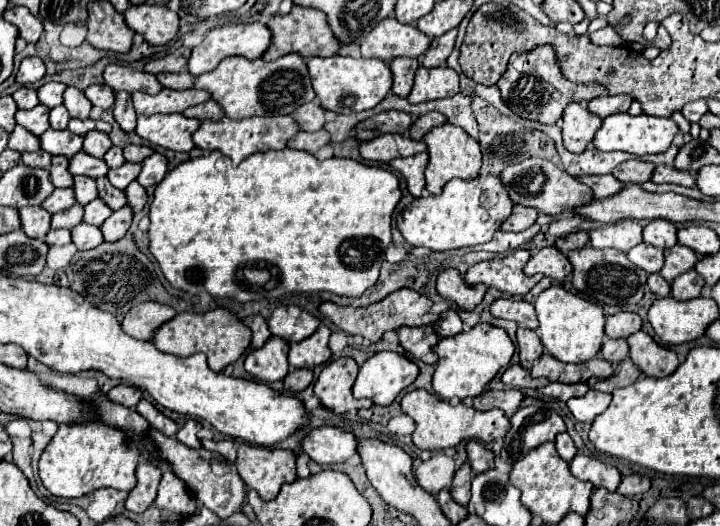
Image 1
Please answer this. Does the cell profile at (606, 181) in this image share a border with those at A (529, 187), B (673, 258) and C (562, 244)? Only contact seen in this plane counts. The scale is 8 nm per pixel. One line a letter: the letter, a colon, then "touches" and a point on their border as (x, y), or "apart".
A: touches (586, 184)
B: apart
C: apart

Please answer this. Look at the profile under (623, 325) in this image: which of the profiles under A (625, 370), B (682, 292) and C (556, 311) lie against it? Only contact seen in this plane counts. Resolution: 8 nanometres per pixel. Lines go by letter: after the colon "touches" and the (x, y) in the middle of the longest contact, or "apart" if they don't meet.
A: apart
B: apart
C: touches (604, 327)

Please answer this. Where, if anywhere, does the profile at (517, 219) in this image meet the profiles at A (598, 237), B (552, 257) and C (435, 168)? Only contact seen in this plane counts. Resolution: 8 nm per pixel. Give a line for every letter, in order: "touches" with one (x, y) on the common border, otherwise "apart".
A: apart
B: apart
C: apart

